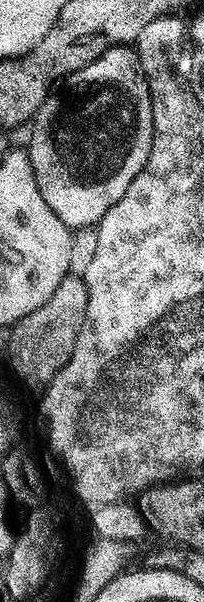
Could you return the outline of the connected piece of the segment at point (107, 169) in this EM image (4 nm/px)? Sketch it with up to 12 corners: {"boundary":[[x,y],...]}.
{"boundary":[[110,46],[34,115],[40,194],[93,227],[152,152],[137,49]]}

